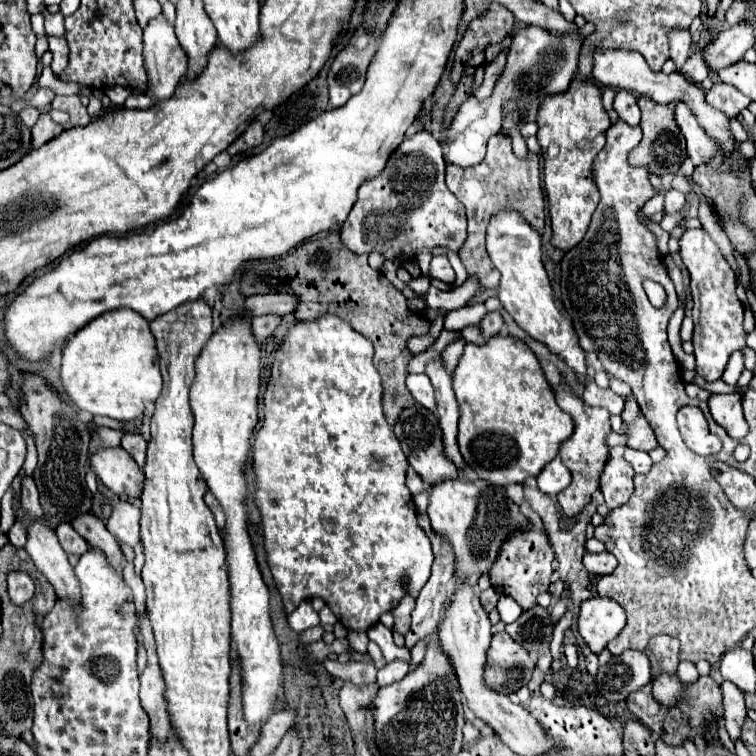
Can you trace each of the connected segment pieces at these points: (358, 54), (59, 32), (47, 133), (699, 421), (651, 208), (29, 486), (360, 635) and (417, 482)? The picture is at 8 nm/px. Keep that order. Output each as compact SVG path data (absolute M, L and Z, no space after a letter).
M360 26L350 42L336 54L328 72L328 92L332 108L344 106L350 96L358 94L366 80L366 70L376 54L374 36Z
M58 12L58 14L46 14L46 34L48 36L58 36L62 38L64 36L64 16Z
M42 112L40 118L38 118L38 122L36 122L34 128L32 128L32 146L38 148L38 146L46 144L48 140L60 136L62 132L64 132L64 126L62 126L62 124L56 124L56 122L50 118L48 112Z
M692 405L682 407L676 419L680 434L692 452L708 456L722 450L720 438L716 434L710 434L704 413L698 407Z
M656 194L652 200L648 200L648 202L644 204L644 212L646 212L648 216L652 216L652 214L656 214L656 212L664 212L662 200L664 200L664 194Z
M24 468L20 470L18 474L22 478L22 508L30 514L30 518L40 518L42 516L42 508L40 508L40 502L38 502L38 490L36 490L36 484L34 480L24 472Z
M349 630L347 638L356 652L366 653L369 638L365 631Z
M408 468L408 470L406 470L406 484L408 484L408 488L410 488L412 494L418 494L418 492L424 490L424 482L422 482L422 478L414 472L414 468Z

